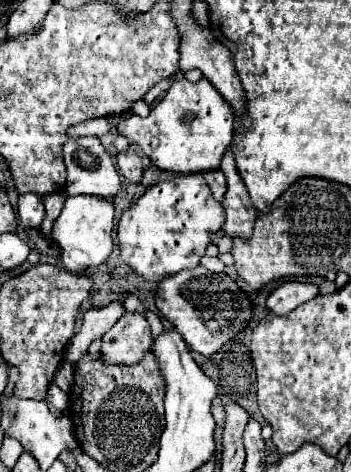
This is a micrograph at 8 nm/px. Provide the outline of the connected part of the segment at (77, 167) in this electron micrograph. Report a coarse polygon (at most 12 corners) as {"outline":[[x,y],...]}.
{"outline":[[97,137],[63,145],[67,195],[113,201],[121,175]]}

